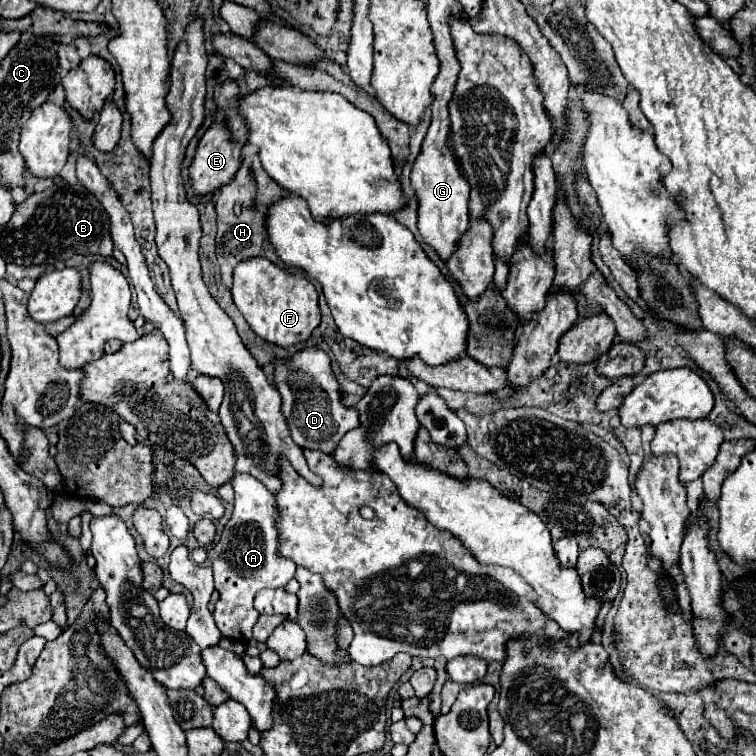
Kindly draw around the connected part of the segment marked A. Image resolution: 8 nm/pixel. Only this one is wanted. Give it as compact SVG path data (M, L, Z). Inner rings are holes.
M235 473L229 481L235 491L235 509L227 525L223 527L219 543L209 551L213 563L215 589L219 591L219 601L215 603L215 625L217 629L235 641L249 641L251 629L259 619L257 609L253 607L253 597L259 589L281 589L293 575L297 565L279 555L279 529L277 521L281 517L275 497L259 483L253 475Z

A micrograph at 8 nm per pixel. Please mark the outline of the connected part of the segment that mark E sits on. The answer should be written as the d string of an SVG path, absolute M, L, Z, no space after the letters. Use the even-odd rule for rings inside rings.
M213 123L199 139L189 167L189 183L195 195L211 195L227 185L241 165L239 151L241 145L227 141L223 123Z

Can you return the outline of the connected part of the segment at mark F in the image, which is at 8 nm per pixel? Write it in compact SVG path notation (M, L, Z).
M251 257L251 261L243 261L243 265L235 267L231 293L237 309L243 313L251 329L261 339L283 349L305 343L311 337L313 329L317 329L321 323L317 291L313 283L303 275L291 275L285 269L279 269L265 257Z

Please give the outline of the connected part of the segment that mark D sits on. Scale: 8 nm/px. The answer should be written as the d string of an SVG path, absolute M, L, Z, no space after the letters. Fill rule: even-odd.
M307 347L293 357L277 359L275 363L275 381L277 391L283 397L283 415L291 425L291 435L295 443L303 449L321 449L333 453L339 439L359 425L357 411L353 407L341 405L341 389L337 379L331 373L329 357L317 347Z

